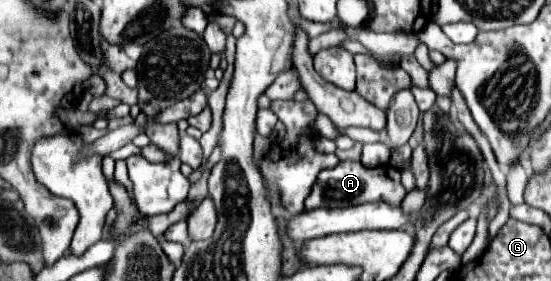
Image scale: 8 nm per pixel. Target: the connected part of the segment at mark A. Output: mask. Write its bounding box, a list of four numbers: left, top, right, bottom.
[305,162,405,208]

